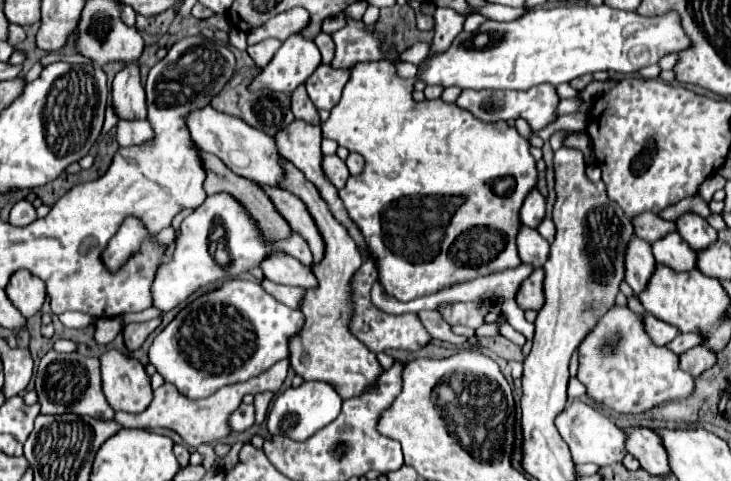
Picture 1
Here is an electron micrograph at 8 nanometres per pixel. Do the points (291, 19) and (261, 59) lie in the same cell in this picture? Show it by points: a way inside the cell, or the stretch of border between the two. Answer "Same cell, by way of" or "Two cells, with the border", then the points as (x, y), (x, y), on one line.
Two cells, with the border (249, 45), (257, 44), (258, 42), (262, 42), (262, 40), (267, 40), (268, 38), (275, 38), (283, 41)

